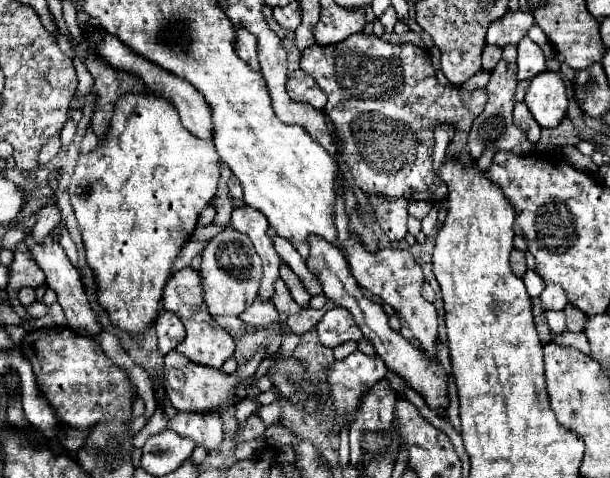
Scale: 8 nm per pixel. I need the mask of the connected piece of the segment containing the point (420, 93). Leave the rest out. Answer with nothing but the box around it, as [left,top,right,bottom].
[300,33,488,201]

